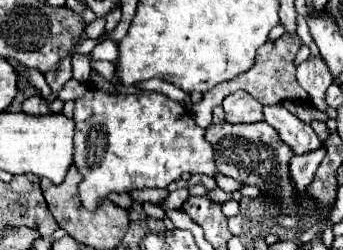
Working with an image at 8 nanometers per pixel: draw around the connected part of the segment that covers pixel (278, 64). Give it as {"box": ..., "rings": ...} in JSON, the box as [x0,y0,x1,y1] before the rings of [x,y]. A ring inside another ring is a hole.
{"box":[192,34,308,128],"rings":[[[286,34],[284,38],[278,38],[276,42],[266,42],[264,46],[260,46],[260,50],[256,52],[256,60],[254,60],[254,66],[244,72],[242,76],[236,76],[234,80],[228,80],[228,82],[222,82],[220,86],[208,90],[200,104],[192,106],[192,118],[196,120],[196,124],[200,128],[208,128],[212,124],[212,114],[210,110],[214,106],[218,106],[228,94],[236,92],[236,90],[246,90],[250,96],[254,96],[262,106],[274,106],[274,104],[280,104],[284,100],[294,100],[294,102],[306,102],[308,100],[308,94],[304,88],[300,88],[300,84],[296,82],[296,68],[294,68],[294,54],[298,50],[298,44],[302,46],[300,38],[298,36],[290,36]]]}

